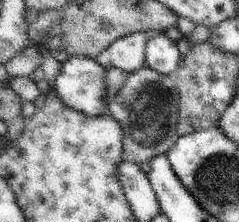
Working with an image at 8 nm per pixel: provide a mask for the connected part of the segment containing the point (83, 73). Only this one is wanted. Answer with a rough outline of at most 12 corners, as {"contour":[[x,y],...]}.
{"contour":[[74,55],[56,80],[60,102],[84,116],[104,116],[106,73]]}

